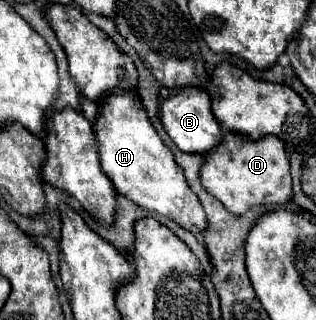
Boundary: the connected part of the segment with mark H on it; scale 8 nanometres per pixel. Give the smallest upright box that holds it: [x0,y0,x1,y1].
[94,94,206,228]

